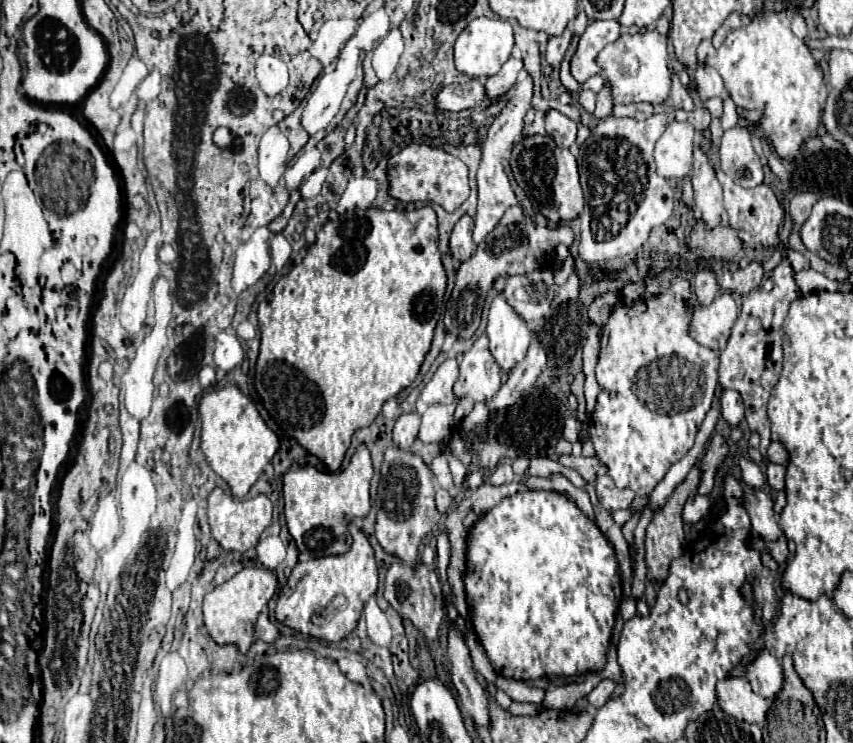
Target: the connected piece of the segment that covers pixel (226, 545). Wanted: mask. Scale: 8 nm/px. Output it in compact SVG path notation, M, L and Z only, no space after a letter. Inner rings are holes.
M217 487L211 491L209 495L209 525L211 525L211 533L213 537L219 541L219 545L227 551L241 551L245 553L247 549L255 547L259 541L259 535L271 525L271 513L273 513L273 505L269 501L267 495L257 495L253 499L237 499L233 495L227 495L225 489Z

